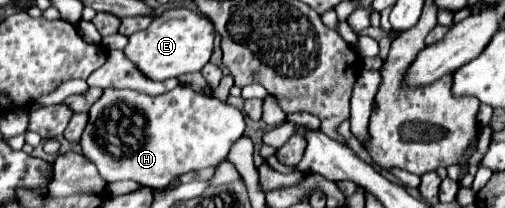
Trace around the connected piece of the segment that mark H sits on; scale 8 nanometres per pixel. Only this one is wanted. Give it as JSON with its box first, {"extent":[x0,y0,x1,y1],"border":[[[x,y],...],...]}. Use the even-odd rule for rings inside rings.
{"extent":[80,86,244,188],"border":[[[176,86],[174,90],[160,96],[149,96],[131,89],[107,88],[104,89],[102,98],[89,110],[89,121],[82,134],[80,145],[83,155],[96,164],[100,176],[106,182],[134,180],[144,186],[166,188],[174,176],[192,170],[202,170],[206,166],[216,166],[218,162],[226,160],[232,142],[240,138],[240,134],[244,134],[244,114],[238,108],[220,102],[214,96],[198,94],[190,86]],[[95,122],[116,122],[116,154],[104,150],[106,146],[114,148],[114,134],[108,134],[108,142],[106,142],[104,132],[95,134]],[[95,136],[100,136],[100,142],[95,142]]]}

